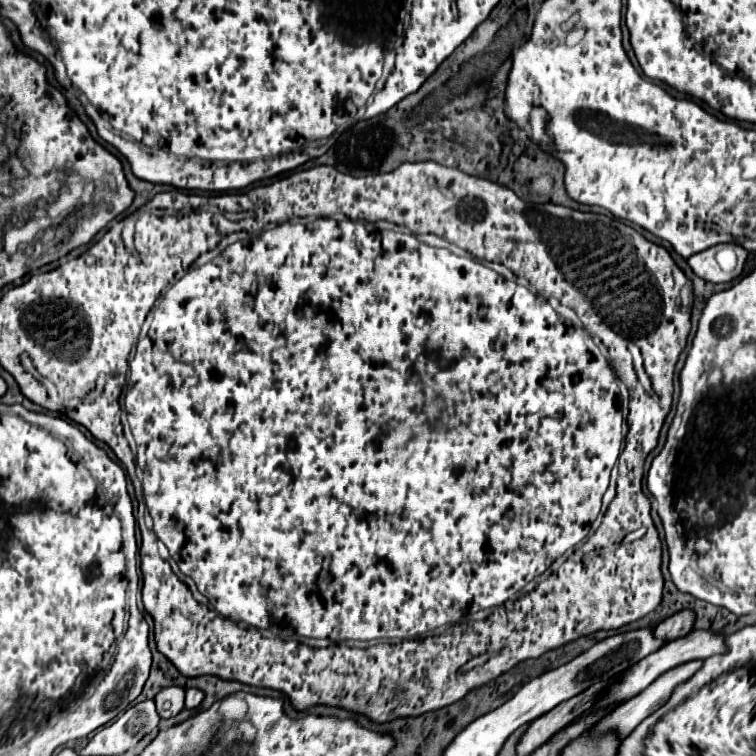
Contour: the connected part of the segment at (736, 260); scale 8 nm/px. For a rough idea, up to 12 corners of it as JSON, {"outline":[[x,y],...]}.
{"outline":[[738,243],[718,244],[688,259],[710,283],[740,276],[748,257]]}

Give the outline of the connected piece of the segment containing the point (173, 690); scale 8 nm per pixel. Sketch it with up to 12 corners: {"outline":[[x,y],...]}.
{"outline":[[166,687],[156,695],[158,715],[170,719],[184,709],[184,689]]}

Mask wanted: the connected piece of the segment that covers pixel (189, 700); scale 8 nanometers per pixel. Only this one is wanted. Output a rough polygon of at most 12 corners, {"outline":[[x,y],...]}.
{"outline":[[186,689],[186,709],[196,709],[204,699],[200,689]]}

